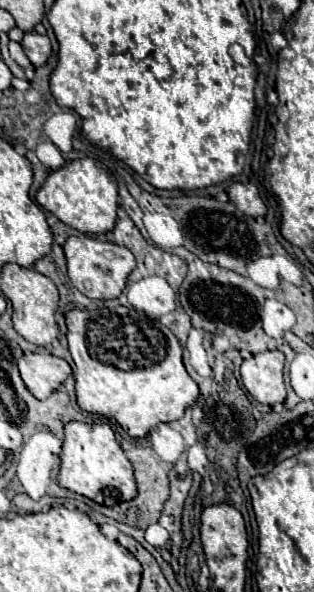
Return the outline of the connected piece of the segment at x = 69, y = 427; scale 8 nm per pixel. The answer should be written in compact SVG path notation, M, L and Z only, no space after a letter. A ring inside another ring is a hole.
M68 422L64 428L64 444L62 444L62 462L58 484L70 492L82 494L94 500L100 506L116 506L120 502L132 500L136 490L134 468L120 448L114 430L106 424L84 424L84 422Z

